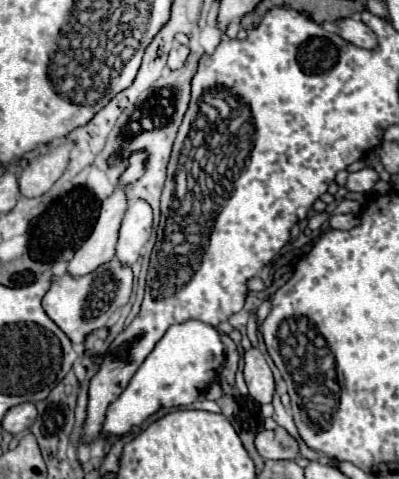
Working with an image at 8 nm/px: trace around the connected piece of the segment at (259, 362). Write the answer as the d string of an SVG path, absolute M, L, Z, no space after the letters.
M251 347L243 355L245 359L245 383L249 387L249 395L259 403L271 403L273 399L273 373L257 347Z

